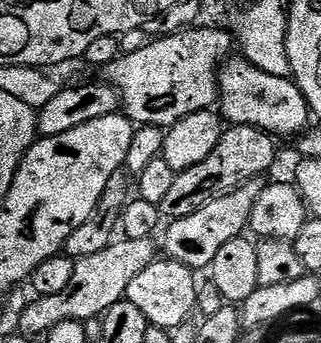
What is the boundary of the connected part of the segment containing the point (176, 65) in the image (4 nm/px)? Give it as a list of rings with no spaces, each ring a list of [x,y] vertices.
[[[201,26],[198,30],[181,30],[178,34],[157,38],[130,54],[122,53],[115,61],[103,67],[103,78],[110,86],[116,86],[123,113],[130,122],[137,126],[168,128],[195,112],[203,112],[218,105],[217,75],[234,50],[235,38],[230,31],[228,34],[227,31],[216,30],[213,26]]]

